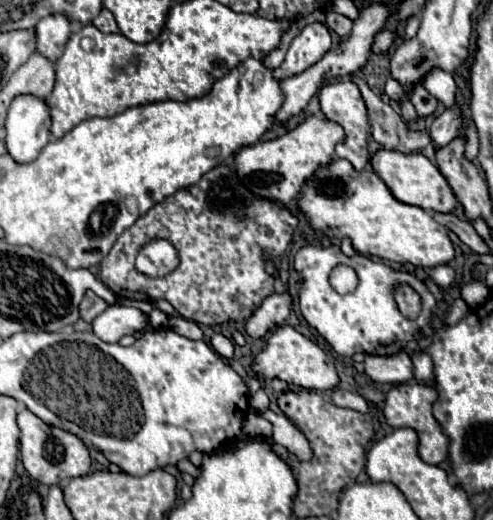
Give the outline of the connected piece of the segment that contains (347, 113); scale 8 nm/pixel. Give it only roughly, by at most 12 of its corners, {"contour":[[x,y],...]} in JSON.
{"contour":[[353,81],[325,85],[325,117],[345,129],[339,159],[369,163],[367,107]]}

